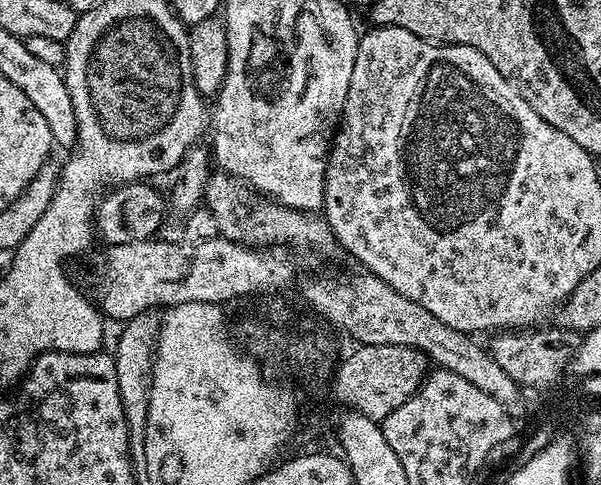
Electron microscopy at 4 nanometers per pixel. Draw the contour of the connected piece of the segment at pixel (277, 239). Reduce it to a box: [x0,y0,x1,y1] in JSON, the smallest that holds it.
[203,170,336,252]

